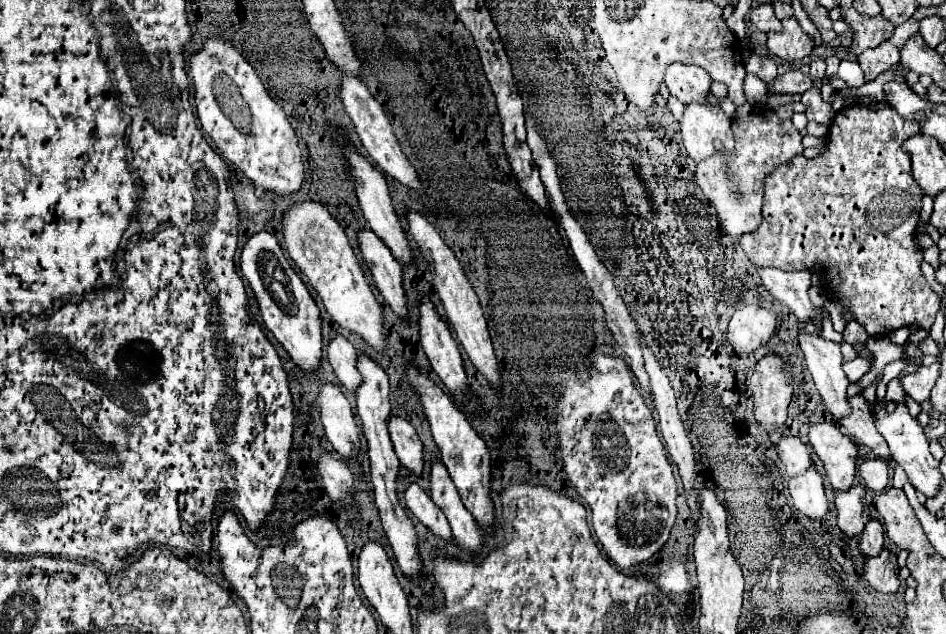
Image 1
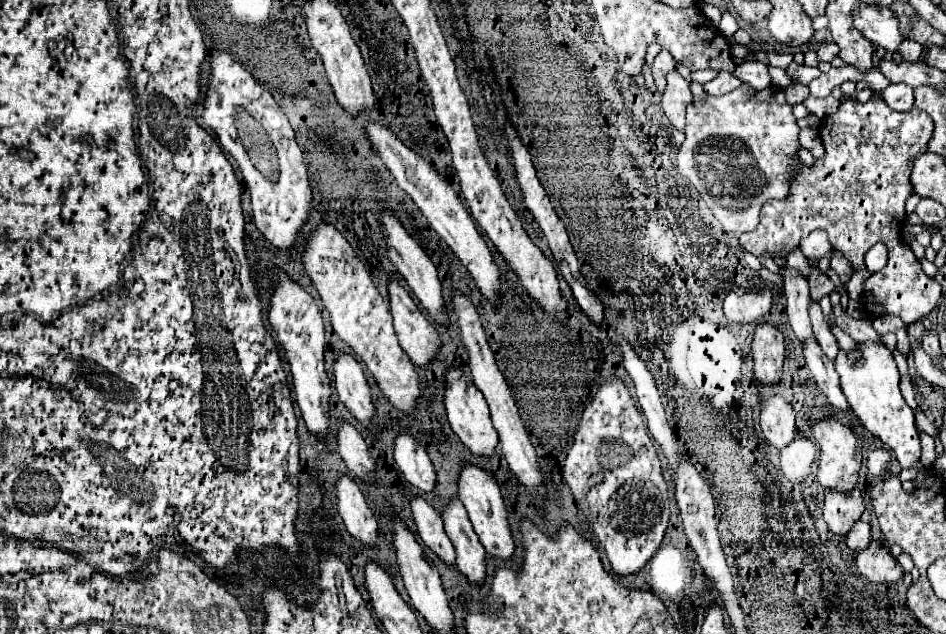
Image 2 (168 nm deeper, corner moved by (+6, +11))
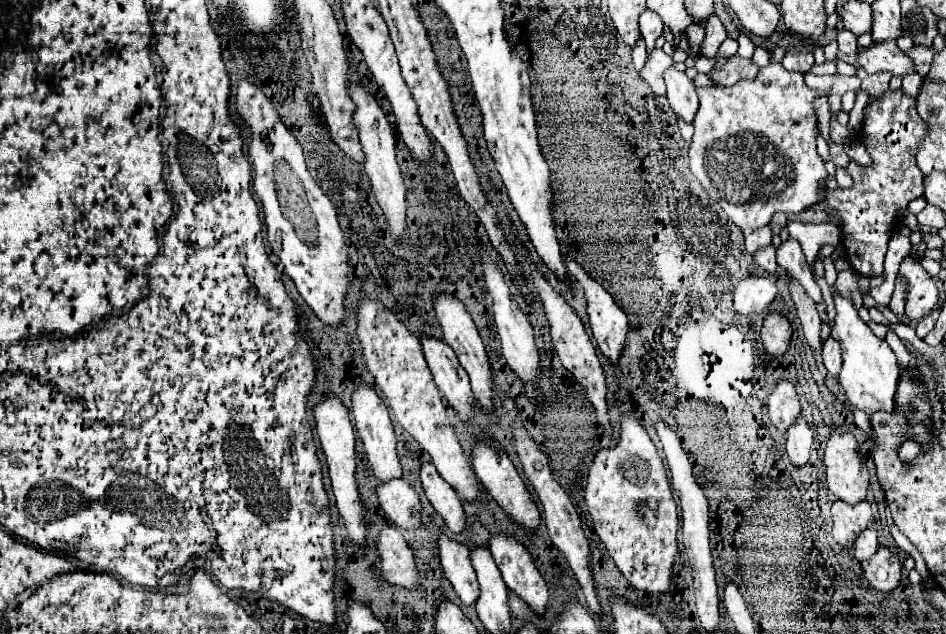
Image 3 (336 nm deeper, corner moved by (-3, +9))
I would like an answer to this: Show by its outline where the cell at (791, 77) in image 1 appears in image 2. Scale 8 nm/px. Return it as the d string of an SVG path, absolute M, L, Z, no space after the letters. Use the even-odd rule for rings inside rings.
M744 62L736 68L734 72L736 78L740 78L742 82L750 84L754 90L762 90L762 88L768 88L772 84L772 78L770 78L770 72L768 72L768 64L764 62Z

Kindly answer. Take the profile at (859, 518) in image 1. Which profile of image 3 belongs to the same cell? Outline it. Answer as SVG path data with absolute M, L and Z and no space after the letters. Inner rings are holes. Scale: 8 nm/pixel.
M835 500L831 506L831 518L833 518L833 538L841 546L849 546L871 524L873 514L867 502L851 506L847 502Z

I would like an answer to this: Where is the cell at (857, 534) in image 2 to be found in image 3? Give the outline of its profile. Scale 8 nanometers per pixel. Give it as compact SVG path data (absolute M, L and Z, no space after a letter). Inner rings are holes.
M867 528L867 530L863 530L859 534L859 538L855 542L855 548L853 548L855 550L855 558L859 562L865 562L865 560L869 560L877 552L877 548L879 548L877 530L875 528Z

